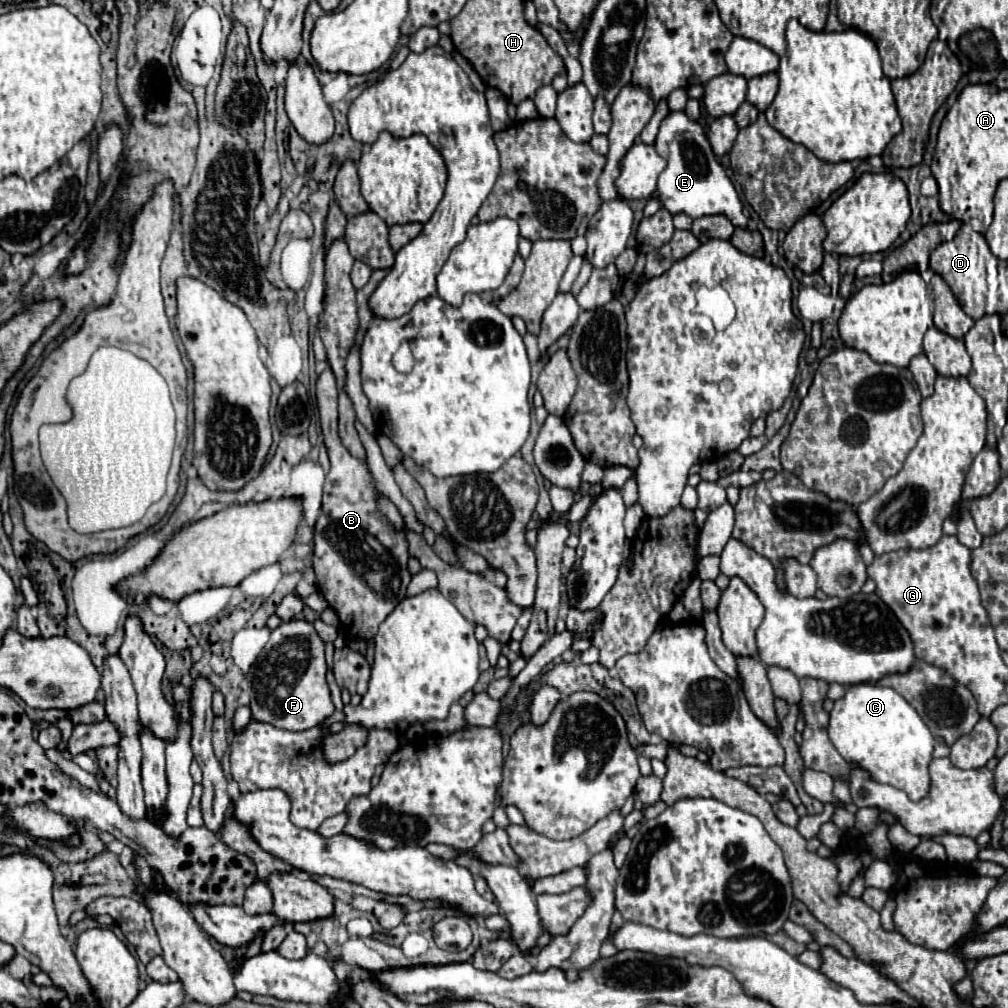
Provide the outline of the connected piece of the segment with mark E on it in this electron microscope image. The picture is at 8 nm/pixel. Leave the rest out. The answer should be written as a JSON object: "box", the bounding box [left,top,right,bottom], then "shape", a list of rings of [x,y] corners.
{"box":[655,112,747,230],"shape":[[[669,112],[669,116],[659,126],[655,150],[667,160],[667,168],[659,176],[657,190],[663,206],[671,214],[685,212],[691,218],[723,214],[733,222],[733,226],[743,230],[747,228],[741,200],[721,164],[715,162],[715,154],[711,152],[709,140],[699,122],[689,120],[685,112]]]}

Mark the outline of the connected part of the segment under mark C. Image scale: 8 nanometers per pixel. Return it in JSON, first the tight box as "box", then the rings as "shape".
{"box":[829,684,935,800],"shape":[[[851,684],[843,698],[835,700],[829,720],[829,738],[847,762],[857,762],[871,772],[879,784],[903,790],[911,800],[921,800],[929,790],[927,764],[931,762],[935,738],[917,714],[893,688]]]}

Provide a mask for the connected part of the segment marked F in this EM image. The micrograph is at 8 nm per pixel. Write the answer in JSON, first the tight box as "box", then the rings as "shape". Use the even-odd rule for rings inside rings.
{"box":[245,620,335,732],"shape":[[[307,620],[283,622],[271,632],[269,642],[245,678],[245,688],[251,696],[251,718],[289,732],[303,732],[321,724],[335,712],[325,672],[325,644],[317,636],[313,624]]]}

